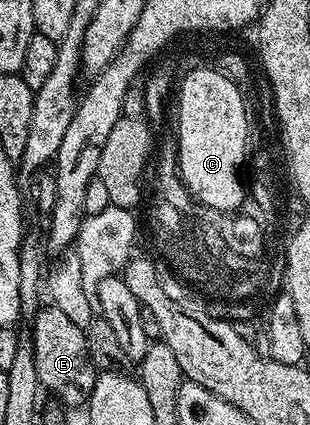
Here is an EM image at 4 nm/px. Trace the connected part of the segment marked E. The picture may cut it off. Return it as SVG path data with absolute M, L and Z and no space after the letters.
M53 304L44 305L33 319L35 335L29 338L29 345L33 348L33 356L37 364L37 376L40 387L55 397L60 398L67 406L86 407L93 392L96 368L91 362L87 335L84 327L73 324L61 308Z

